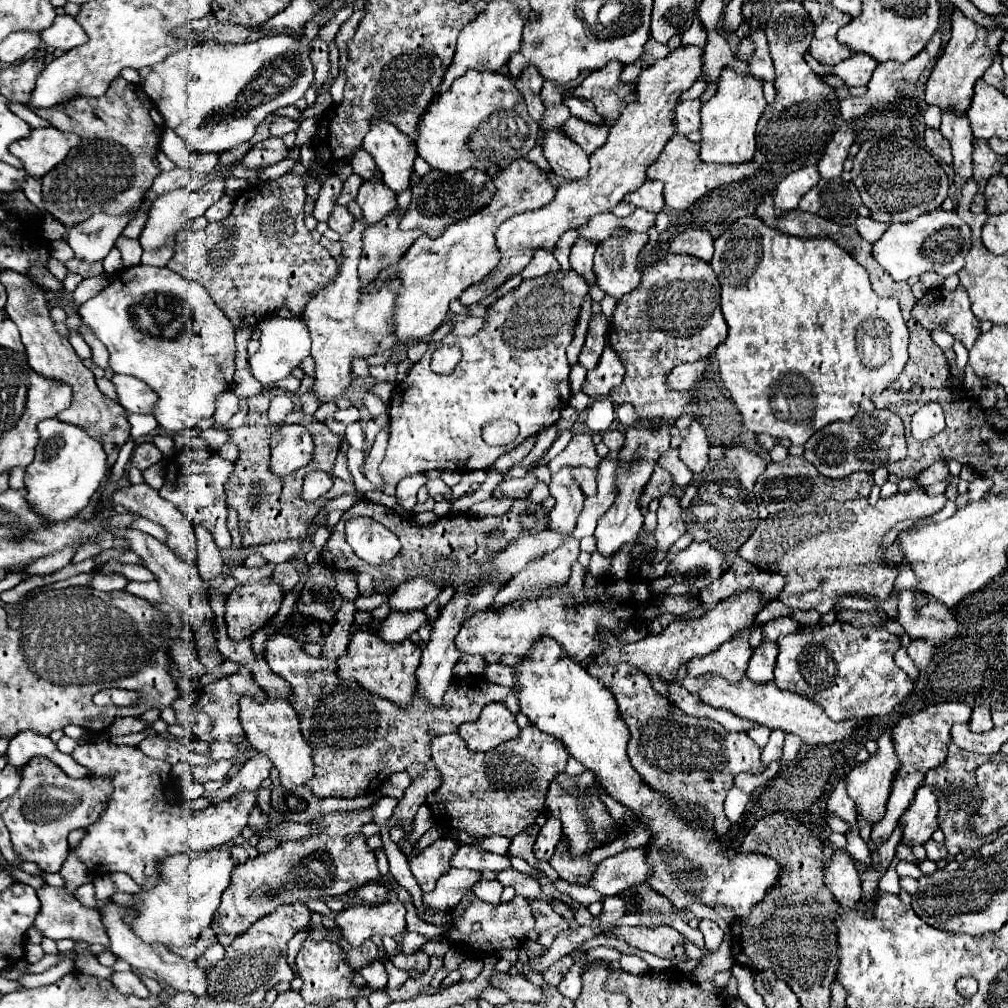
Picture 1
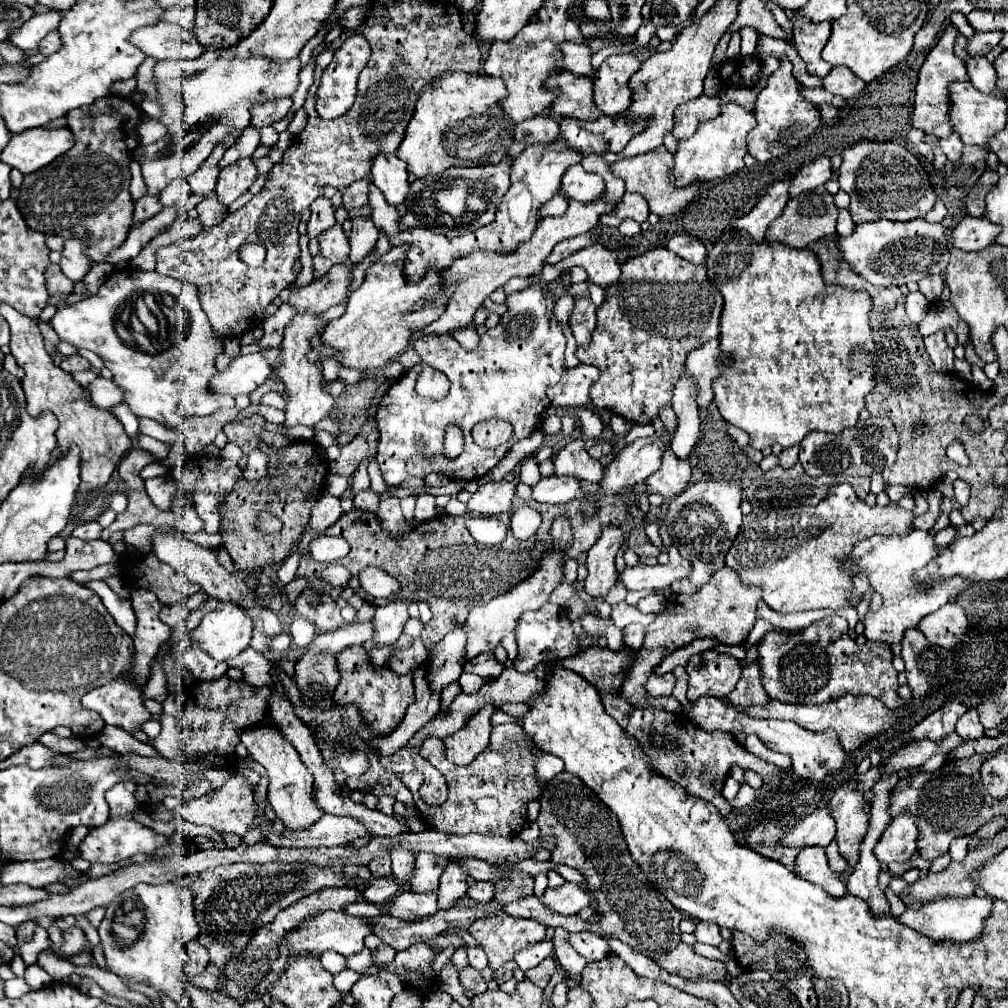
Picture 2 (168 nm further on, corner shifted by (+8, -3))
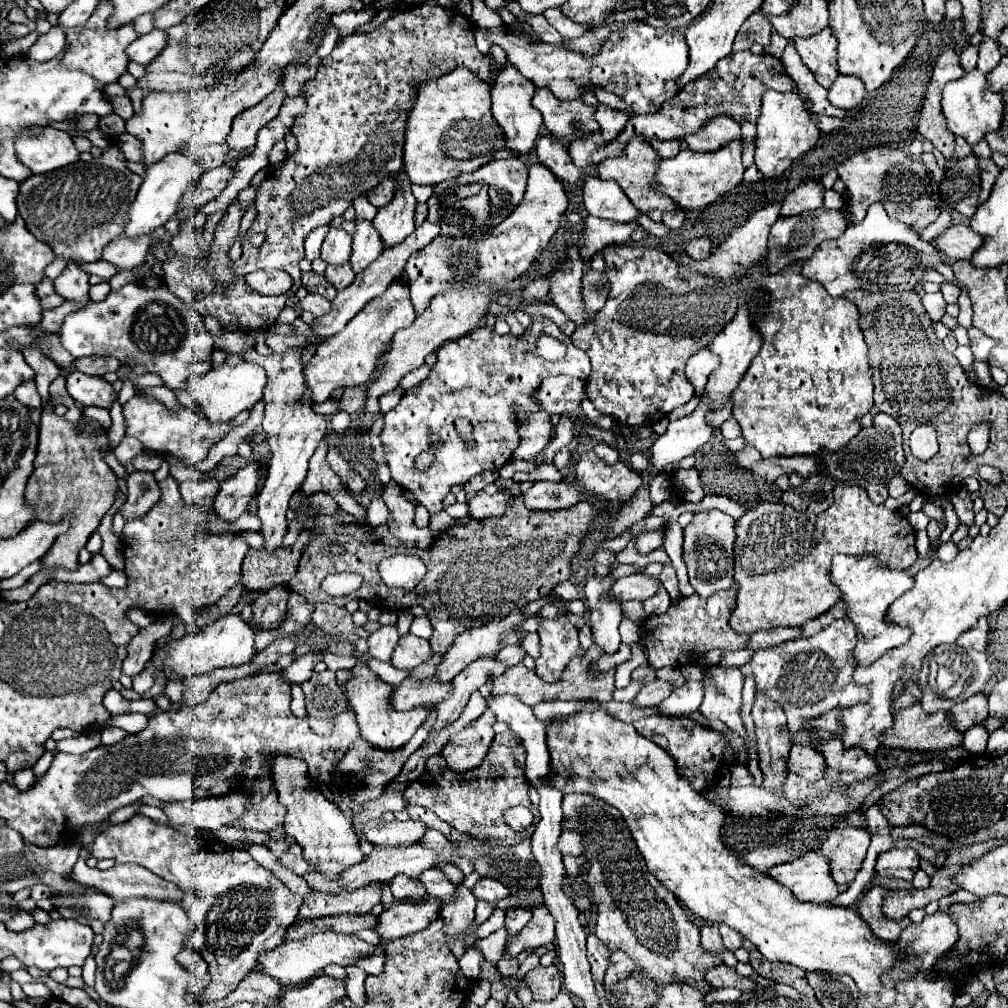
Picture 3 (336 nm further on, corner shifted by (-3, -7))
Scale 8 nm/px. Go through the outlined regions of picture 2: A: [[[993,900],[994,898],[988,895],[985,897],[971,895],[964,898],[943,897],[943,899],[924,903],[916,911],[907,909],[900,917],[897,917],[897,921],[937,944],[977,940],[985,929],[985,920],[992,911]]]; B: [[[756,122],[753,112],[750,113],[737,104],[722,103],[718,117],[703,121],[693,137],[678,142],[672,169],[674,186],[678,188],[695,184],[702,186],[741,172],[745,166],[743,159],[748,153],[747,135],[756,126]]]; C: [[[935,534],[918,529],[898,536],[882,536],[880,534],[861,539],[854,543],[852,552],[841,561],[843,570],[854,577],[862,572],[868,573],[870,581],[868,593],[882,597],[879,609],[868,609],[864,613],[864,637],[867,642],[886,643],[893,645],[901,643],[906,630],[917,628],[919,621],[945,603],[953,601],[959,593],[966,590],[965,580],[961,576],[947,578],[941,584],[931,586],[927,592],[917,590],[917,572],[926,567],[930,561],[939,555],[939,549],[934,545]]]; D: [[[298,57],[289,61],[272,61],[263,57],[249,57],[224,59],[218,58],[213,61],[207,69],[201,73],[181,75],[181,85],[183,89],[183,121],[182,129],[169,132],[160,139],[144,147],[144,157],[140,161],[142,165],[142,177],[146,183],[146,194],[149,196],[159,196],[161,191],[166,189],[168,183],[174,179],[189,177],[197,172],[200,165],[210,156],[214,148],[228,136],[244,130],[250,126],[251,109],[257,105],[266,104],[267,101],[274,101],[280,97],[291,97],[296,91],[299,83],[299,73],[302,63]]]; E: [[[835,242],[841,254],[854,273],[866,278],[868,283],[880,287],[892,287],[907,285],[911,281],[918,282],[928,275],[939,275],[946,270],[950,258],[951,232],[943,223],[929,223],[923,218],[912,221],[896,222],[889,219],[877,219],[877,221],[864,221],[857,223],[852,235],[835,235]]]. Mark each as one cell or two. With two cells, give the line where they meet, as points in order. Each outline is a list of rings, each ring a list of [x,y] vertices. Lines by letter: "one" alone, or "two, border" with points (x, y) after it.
A: one
B: one
C: one
D: one
E: one

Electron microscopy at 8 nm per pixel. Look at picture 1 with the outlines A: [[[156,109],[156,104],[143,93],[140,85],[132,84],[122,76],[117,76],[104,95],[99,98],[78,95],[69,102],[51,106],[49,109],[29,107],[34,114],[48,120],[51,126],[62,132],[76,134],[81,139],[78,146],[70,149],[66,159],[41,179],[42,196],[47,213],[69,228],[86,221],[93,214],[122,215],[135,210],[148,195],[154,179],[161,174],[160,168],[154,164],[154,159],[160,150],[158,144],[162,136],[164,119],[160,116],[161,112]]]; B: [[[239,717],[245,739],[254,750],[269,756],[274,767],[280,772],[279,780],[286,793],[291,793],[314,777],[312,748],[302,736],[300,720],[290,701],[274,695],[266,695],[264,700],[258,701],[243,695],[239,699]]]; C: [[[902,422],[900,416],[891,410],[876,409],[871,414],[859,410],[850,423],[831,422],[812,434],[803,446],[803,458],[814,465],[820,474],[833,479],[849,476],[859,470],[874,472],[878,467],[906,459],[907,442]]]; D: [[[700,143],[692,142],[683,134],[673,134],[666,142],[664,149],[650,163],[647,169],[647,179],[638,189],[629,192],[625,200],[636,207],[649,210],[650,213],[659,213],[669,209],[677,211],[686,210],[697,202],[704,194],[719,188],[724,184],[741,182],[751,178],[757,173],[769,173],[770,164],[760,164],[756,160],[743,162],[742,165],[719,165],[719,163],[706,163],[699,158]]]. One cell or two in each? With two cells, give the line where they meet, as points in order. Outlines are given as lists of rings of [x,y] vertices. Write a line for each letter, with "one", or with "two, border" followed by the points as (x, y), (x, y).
A: one
B: one
C: one
D: two, border (647, 178), (658, 179), (662, 183), (662, 195), (666, 209)

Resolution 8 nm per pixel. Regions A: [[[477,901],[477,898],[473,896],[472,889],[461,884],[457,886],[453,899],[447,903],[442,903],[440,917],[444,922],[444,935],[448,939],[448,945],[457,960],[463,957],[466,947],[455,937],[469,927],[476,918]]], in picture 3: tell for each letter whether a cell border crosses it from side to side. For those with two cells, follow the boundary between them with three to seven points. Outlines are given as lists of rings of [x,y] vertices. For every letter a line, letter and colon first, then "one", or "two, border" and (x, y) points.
A: one

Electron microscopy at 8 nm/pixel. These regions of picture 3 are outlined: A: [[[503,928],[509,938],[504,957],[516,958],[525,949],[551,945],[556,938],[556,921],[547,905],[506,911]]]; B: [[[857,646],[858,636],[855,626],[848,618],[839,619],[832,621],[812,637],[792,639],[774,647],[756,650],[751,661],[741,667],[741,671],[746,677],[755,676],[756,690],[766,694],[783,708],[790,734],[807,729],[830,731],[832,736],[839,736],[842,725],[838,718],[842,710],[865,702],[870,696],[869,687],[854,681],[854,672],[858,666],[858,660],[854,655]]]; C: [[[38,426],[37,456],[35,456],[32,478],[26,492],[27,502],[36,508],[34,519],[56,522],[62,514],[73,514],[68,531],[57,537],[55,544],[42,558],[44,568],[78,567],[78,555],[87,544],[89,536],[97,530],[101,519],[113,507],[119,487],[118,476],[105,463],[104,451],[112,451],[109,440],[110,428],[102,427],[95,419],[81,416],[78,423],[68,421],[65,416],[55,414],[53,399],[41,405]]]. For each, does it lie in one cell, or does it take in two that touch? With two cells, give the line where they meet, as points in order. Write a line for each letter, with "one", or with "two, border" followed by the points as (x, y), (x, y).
A: two, border (530, 909), (531, 917), (528, 923), (509, 939)
B: two, border (842, 709), (835, 707), (820, 714), (808, 724), (810, 729)
C: one

